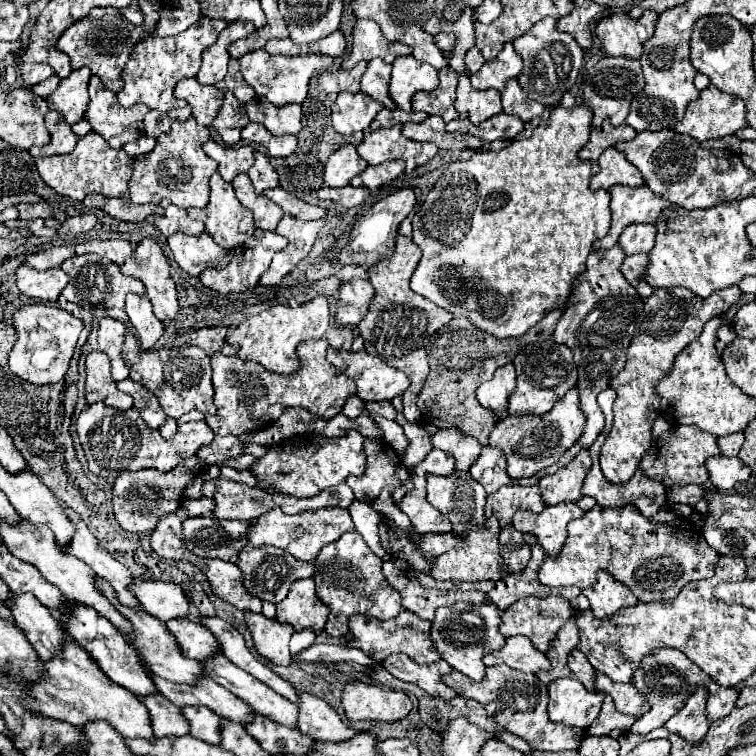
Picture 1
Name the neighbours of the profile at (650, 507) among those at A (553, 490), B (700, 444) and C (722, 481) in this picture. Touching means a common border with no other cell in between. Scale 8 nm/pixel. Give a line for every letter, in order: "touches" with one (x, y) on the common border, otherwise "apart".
A: touches (587, 471)
B: touches (652, 477)
C: apart

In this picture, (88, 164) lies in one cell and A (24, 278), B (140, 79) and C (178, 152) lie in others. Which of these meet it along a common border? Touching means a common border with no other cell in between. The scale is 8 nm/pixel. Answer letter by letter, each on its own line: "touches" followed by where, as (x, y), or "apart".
A: apart
B: apart
C: touches (129, 178)

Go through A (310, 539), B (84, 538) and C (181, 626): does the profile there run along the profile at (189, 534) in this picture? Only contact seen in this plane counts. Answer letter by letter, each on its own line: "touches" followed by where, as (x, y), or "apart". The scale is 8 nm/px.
A: touches (245, 531)
B: apart
C: apart

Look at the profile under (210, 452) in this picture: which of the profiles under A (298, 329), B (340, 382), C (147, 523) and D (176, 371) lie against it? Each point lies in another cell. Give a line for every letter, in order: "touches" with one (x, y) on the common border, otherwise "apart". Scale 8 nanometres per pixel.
A: apart
B: touches (226, 434)
C: touches (199, 460)
D: apart

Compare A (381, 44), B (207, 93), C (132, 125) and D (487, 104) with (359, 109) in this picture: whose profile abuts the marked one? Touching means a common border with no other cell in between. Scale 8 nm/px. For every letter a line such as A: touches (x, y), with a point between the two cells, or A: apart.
A: apart
B: apart
C: apart
D: apart

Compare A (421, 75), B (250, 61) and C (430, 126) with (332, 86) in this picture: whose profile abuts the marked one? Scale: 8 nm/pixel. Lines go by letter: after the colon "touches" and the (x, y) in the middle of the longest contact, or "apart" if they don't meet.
A: apart
B: touches (323, 71)
C: apart

